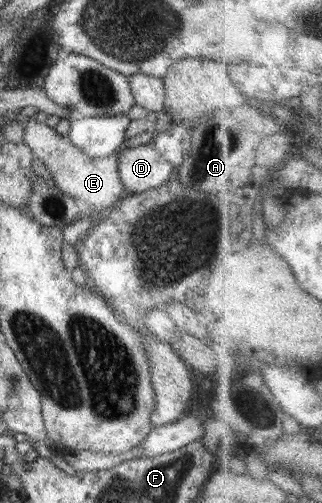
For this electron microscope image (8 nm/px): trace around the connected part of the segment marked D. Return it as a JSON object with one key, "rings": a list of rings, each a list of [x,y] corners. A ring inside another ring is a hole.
{"rings":[[[151,143],[122,147],[118,156],[118,172],[127,194],[159,187],[174,177],[176,166],[163,159]]]}

